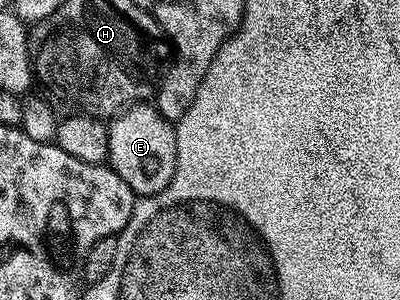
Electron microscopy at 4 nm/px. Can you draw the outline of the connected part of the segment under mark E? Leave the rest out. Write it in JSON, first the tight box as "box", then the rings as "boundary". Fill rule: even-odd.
{"box":[109,104,177,196],"boundary":[[[131,104],[110,119],[109,152],[111,169],[129,184],[136,196],[159,194],[170,184],[177,168],[177,140],[172,122],[151,104]]]}

